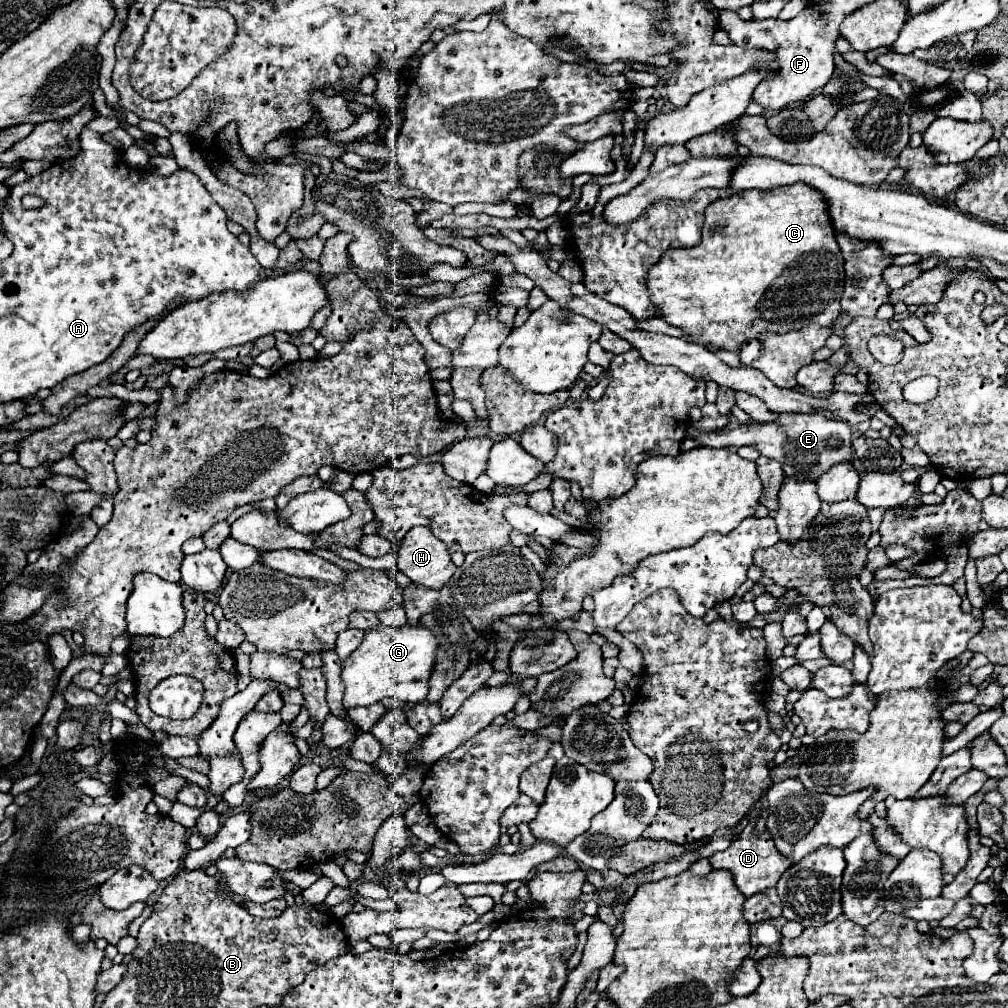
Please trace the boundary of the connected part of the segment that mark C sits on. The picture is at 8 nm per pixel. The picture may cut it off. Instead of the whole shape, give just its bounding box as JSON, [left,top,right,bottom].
[647,183,845,355]

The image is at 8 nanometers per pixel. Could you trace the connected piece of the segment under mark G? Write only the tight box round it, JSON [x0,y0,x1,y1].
[341,625,435,711]

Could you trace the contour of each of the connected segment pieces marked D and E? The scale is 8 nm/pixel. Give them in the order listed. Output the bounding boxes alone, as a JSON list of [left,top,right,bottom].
[[709,831,791,897],[689,413,855,481]]

